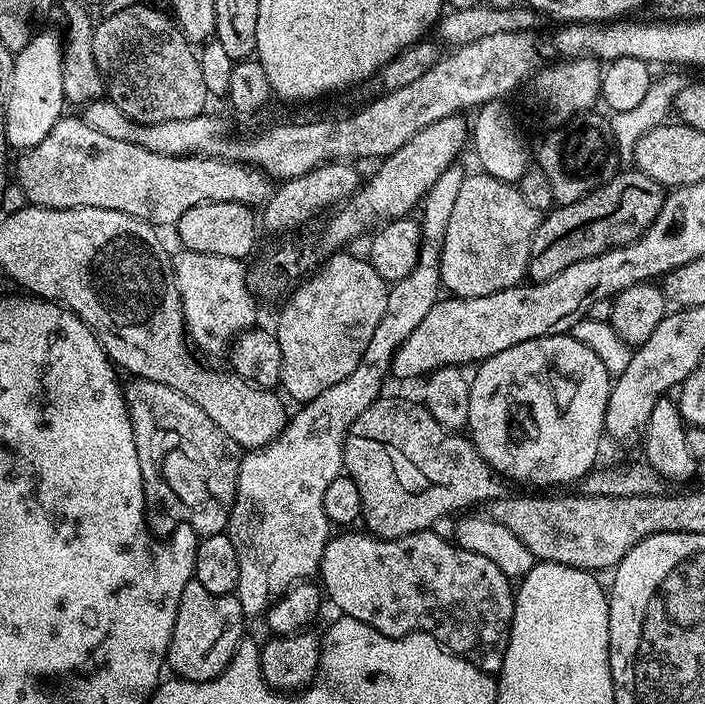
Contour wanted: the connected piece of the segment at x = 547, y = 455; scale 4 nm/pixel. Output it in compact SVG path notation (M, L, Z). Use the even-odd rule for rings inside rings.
M571 334L530 338L530 342L518 342L518 346L510 346L510 350L481 360L475 372L470 380L467 431L484 461L505 481L517 480L520 484L579 482L593 471L597 463L596 447L602 437L602 417L609 408L608 395L612 393L613 381L606 366L602 366L586 346L577 344Z

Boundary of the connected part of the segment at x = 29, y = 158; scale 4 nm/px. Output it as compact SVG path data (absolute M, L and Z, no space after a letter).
M65 114L61 116L60 121L54 126L54 130L50 130L50 134L46 134L46 138L42 138L42 142L38 142L38 146L27 149L21 156L24 157L17 164L15 161L14 164L14 180L15 183L16 180L20 183L20 188L24 191L25 198L28 199L25 201L29 205L38 208L85 208L86 206L94 206L102 210L118 210L122 214L130 214L134 218L144 220L153 226L161 226L160 224L175 226L182 218L182 214L186 214L186 210L190 210L190 206L198 206L199 204L238 202L249 206L263 206L272 197L274 191L273 181L261 168L253 168L250 164L241 164L218 156L163 156L162 154L154 154L134 142L122 142L122 138L110 138L108 135L100 133L99 130L94 130L94 126L90 126L79 115Z

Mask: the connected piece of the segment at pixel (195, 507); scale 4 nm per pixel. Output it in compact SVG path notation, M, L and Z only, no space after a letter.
M132 378L123 385L124 401L128 404L128 413L134 426L134 446L138 450L142 478L153 486L168 490L180 488L178 496L171 497L170 514L174 519L188 522L195 530L197 537L213 536L225 531L232 513L232 503L236 497L238 470L242 459L242 449L234 442L186 394L174 390L170 386L162 386L162 382L150 382Z

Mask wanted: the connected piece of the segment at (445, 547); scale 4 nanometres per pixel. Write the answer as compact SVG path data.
M344 530L341 536L333 535L329 539L326 550L322 554L320 563L319 579L322 581L323 591L327 599L332 600L332 604L337 608L340 616L349 616L358 622L370 624L374 630L378 630L387 636L404 636L408 632L425 632L434 639L443 644L445 648L450 649L454 654L466 658L474 666L478 666L482 671L489 674L499 673L502 662L506 658L506 646L510 642L510 630L512 629L512 611L516 605L514 599L514 584L506 574L502 572L489 558L484 558L481 554L471 553L470 550L464 550L451 539L439 536L434 531L415 532L402 538L393 540L383 540L381 536L373 536L367 531L352 532L356 530Z

